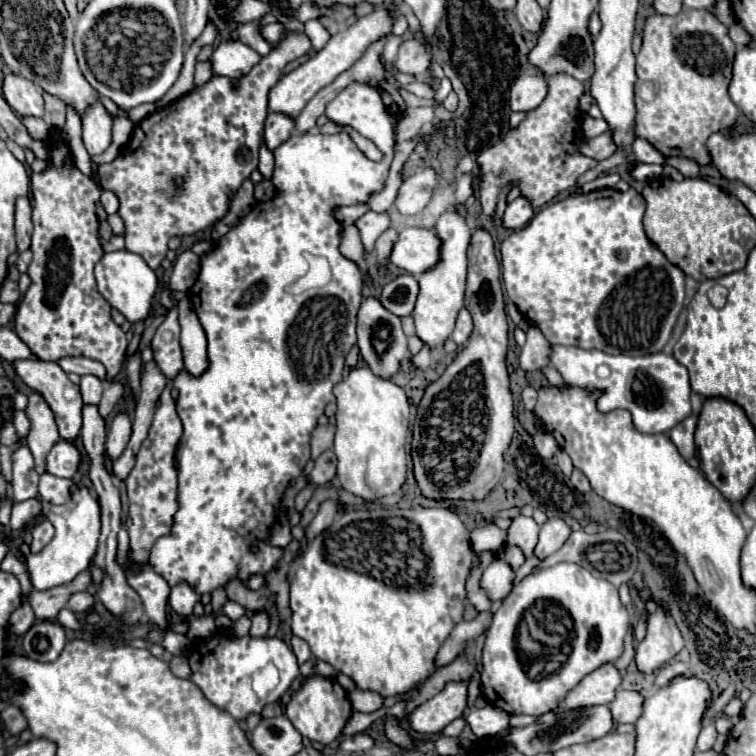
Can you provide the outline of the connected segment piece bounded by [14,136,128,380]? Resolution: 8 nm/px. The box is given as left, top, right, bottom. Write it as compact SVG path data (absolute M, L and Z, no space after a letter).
M56 136L48 138L48 150L50 150L50 166L42 174L32 174L32 252L34 258L28 268L28 276L32 278L32 284L28 292L22 296L22 300L16 306L14 316L14 330L18 338L32 350L32 354L42 362L58 362L66 356L84 356L98 360L108 370L108 380L112 380L126 360L126 348L128 340L122 328L112 320L110 306L102 298L102 294L96 288L94 280L94 266L102 258L104 250L98 242L98 218L96 218L96 202L102 194L100 186L84 176L78 168L70 168L70 150L66 144L58 142Z

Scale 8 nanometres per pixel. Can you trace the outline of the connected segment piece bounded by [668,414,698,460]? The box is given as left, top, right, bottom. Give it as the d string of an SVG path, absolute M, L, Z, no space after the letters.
M696 414L688 416L684 422L680 422L676 428L672 428L668 432L668 436L672 438L674 446L678 448L680 456L684 460L690 460L696 454L696 444L694 444L694 428L696 428Z

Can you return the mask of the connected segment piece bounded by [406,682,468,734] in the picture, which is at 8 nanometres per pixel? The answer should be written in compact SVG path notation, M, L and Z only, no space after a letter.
M448 682L440 694L416 706L416 710L406 716L410 730L420 734L438 734L444 726L464 714L466 690L468 682Z

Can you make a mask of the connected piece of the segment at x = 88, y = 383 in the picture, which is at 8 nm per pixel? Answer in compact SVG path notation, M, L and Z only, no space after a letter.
M82 376L82 382L80 382L80 394L82 394L82 402L84 404L92 404L96 406L102 398L102 382L96 378L96 376Z

